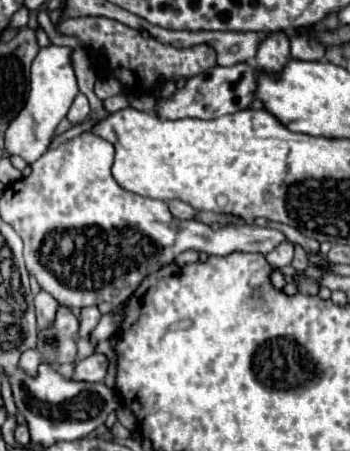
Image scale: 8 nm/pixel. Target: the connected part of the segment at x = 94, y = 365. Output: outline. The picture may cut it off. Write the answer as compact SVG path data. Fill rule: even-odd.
M92 354L84 360L78 360L74 366L74 380L102 382L108 372L108 358L104 354Z

